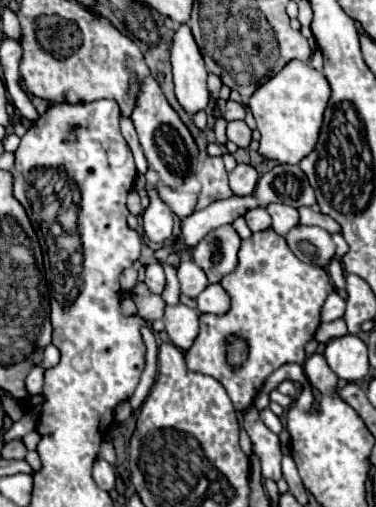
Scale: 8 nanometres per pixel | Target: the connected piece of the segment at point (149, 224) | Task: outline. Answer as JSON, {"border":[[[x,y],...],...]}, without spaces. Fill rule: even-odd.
{"border":[[[147,170],[145,174],[147,184],[147,196],[149,196],[149,206],[145,208],[145,212],[141,214],[141,224],[143,224],[143,232],[151,242],[165,242],[173,236],[173,214],[169,210],[169,206],[159,198],[159,176],[153,170]]]}

